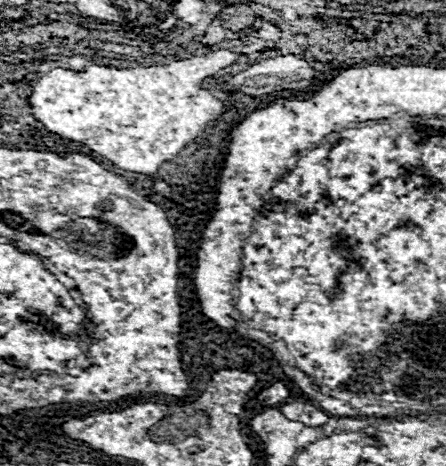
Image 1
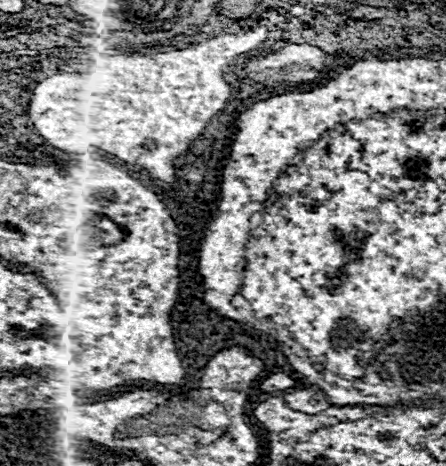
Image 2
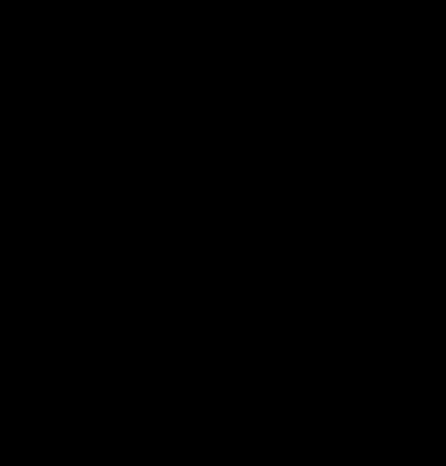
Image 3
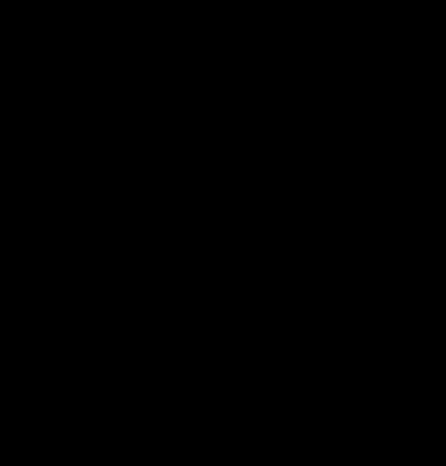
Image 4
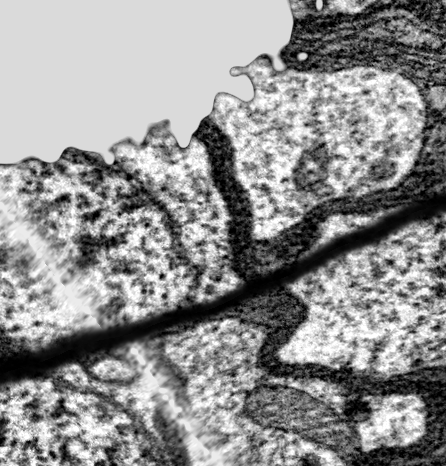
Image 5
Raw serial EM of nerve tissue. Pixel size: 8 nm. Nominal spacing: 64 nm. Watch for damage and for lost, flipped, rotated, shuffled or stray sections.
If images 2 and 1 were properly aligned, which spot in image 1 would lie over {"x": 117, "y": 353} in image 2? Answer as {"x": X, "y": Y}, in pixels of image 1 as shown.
{"x": 116, "y": 362}

